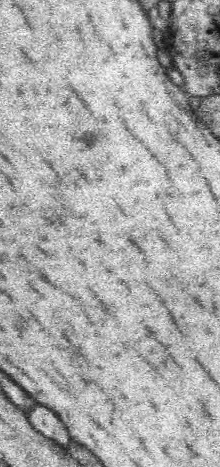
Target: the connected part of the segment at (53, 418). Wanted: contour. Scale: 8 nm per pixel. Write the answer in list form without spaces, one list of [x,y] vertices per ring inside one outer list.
[[[38,404],[38,407],[34,407],[34,409],[30,411],[28,417],[32,427],[34,427],[40,435],[68,450],[71,437],[67,432],[66,426],[51,409]]]

